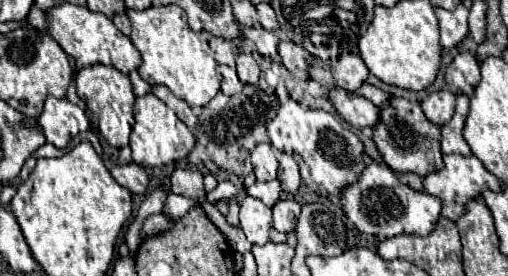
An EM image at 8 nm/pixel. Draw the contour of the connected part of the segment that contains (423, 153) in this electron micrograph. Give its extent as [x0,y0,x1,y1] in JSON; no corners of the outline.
[373,97,443,177]

